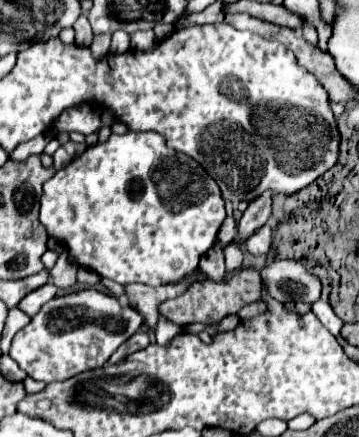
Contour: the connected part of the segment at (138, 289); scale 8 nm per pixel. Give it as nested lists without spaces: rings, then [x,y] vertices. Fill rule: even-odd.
[[[186,276],[182,282],[176,282],[176,284],[164,284],[164,286],[146,286],[146,284],[128,284],[124,288],[124,294],[128,298],[128,304],[132,308],[136,308],[142,318],[144,318],[144,324],[154,330],[156,324],[158,324],[158,306],[164,302],[164,300],[170,300],[170,298],[176,298],[180,294],[184,294],[190,284],[192,284],[194,276]]]

